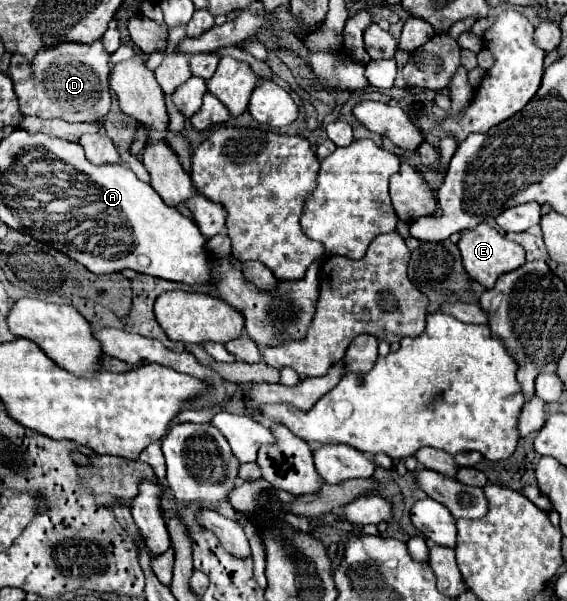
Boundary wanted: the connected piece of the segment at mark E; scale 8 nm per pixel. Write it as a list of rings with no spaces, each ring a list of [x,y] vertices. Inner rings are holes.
[[[478,224],[476,228],[472,230],[464,230],[462,232],[462,238],[458,242],[458,248],[462,252],[462,264],[468,272],[468,276],[476,282],[480,282],[482,286],[486,288],[492,288],[496,278],[514,270],[514,268],[520,268],[526,260],[524,260],[524,248],[516,242],[510,242],[506,240],[496,228],[492,228],[490,224]]]

